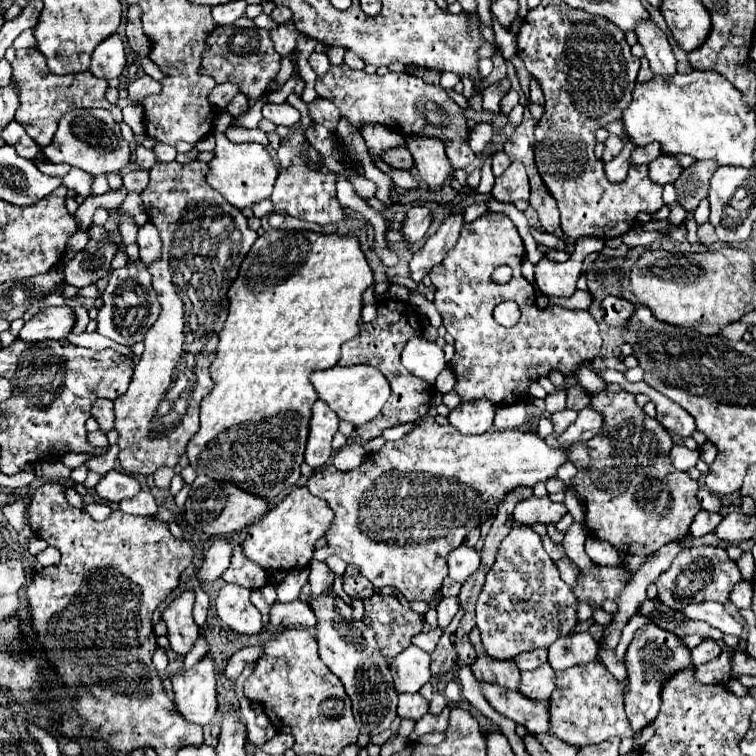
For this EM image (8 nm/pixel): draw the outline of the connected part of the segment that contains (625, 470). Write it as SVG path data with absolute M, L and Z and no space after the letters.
M606 384L604 390L592 394L592 396L590 396L590 408L596 410L598 414L602 414L602 418L604 418L604 426L600 428L600 434L596 434L596 438L592 438L592 440L588 440L588 442L576 442L576 444L572 444L572 446L568 448L568 460L578 468L578 474L576 474L574 482L576 482L576 492L580 494L580 498L582 498L582 502L584 502L584 508L586 508L586 528L588 528L590 532L594 532L596 538L606 540L606 542L610 542L612 546L616 546L620 552L624 552L624 554L638 554L638 556L652 554L652 552L656 552L660 546L664 546L664 544L668 544L668 542L672 542L672 540L676 540L676 538L680 538L680 536L686 536L686 534L688 534L688 528L690 528L690 524L692 524L694 514L698 514L698 510L700 510L700 502L698 502L698 498L696 498L700 486L698 486L696 480L690 478L688 472L680 472L680 470L676 470L676 468L672 466L672 462L670 462L670 458L668 458L670 448L672 448L672 438L670 438L670 434L664 430L664 426L660 426L660 422L656 422L654 418L650 418L650 416L640 408L640 406L636 404L636 400L634 400L634 394L626 392L620 384Z

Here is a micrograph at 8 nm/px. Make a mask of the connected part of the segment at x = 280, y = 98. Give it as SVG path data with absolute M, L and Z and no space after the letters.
M298 73L293 78L289 79L278 92L269 94L268 103L280 104L285 102L300 78L302 78L302 76Z

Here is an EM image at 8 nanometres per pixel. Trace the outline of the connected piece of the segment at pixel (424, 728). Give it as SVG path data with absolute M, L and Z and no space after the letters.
M444 708L444 712L440 716L434 716L434 714L422 716L416 722L416 728L408 738L412 742L416 742L416 738L420 738L420 736L424 736L428 732L446 732L448 730L448 714L450 714L450 708Z

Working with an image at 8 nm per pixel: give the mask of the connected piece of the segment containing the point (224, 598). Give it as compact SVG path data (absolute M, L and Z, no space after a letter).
M224 584L216 598L218 616L240 634L258 634L262 618L256 606L250 602L250 590L236 584Z

